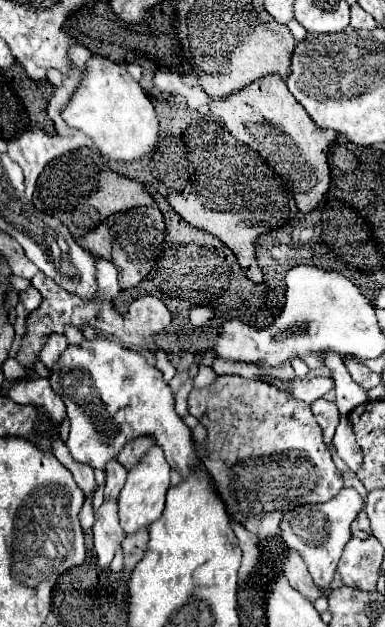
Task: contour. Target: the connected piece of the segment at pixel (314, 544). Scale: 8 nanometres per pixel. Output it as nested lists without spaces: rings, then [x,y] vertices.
[[[342,489],[334,499],[318,505],[300,505],[294,511],[288,511],[280,523],[282,539],[286,545],[302,555],[308,565],[308,571],[314,583],[324,591],[330,593],[330,583],[336,573],[336,565],[340,561],[344,545],[350,541],[350,525],[362,511],[362,497],[356,489]]]

